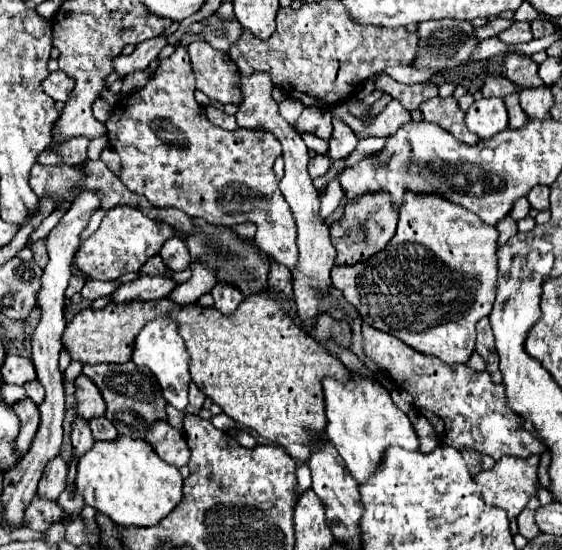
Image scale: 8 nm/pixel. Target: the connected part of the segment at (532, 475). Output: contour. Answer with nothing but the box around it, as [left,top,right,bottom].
[474,455,540,517]

